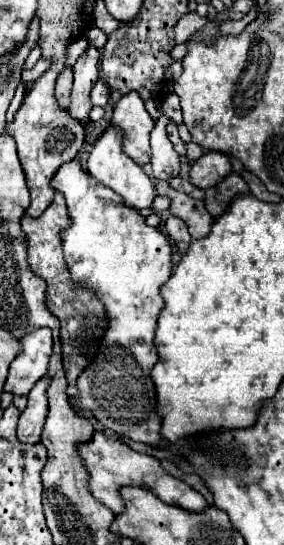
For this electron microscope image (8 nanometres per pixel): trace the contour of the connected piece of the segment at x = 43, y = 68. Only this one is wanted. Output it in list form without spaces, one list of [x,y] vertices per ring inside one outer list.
[[[40,59],[37,64],[30,70],[23,70],[21,75],[21,83],[26,85],[27,83],[34,82],[43,73],[45,73],[51,66],[51,62],[47,59]]]

